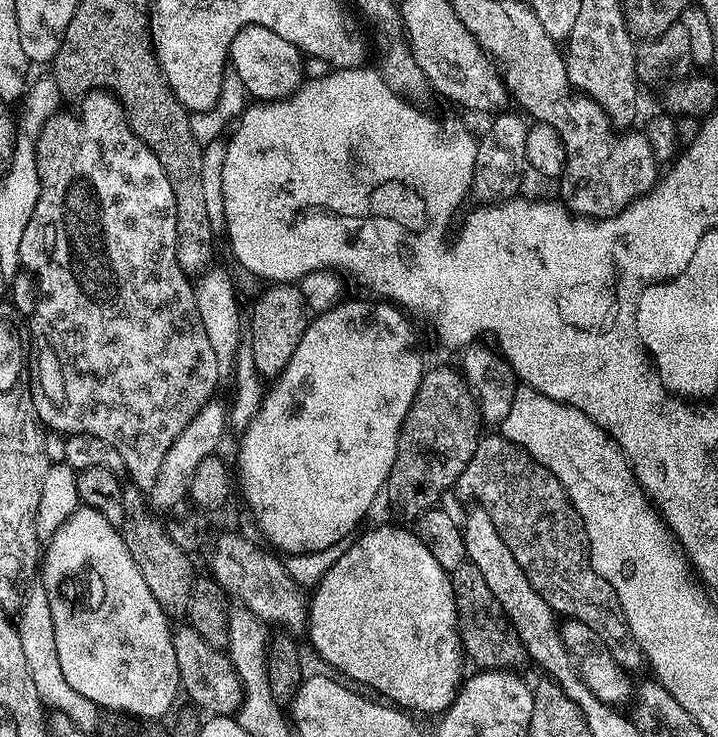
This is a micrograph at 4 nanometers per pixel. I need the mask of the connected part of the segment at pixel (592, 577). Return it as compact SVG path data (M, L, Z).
M503 434L496 436L485 435L479 446L474 450L474 458L462 470L458 481L458 489L464 496L473 500L475 507L490 516L490 522L494 522L494 530L502 534L502 542L510 546L510 554L514 554L514 562L522 566L522 574L530 578L530 586L542 594L542 598L552 611L561 617L586 622L602 642L614 654L614 658L624 670L631 670L642 664L642 653L636 647L636 642L630 634L630 626L624 617L622 602L618 602L618 594L614 594L614 586L606 582L594 570L592 560L588 556L588 539L582 518L574 510L562 482L554 478L552 471L542 466L526 451L519 448L514 442L507 440Z

